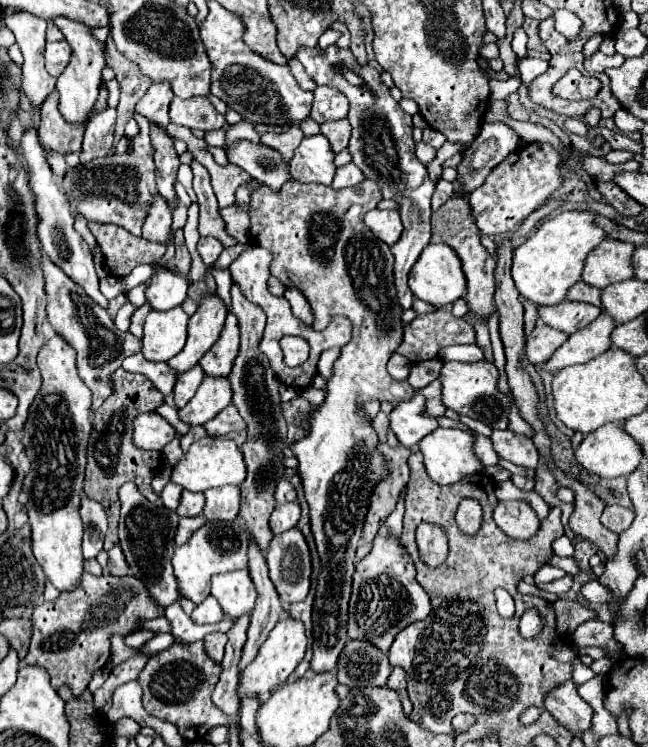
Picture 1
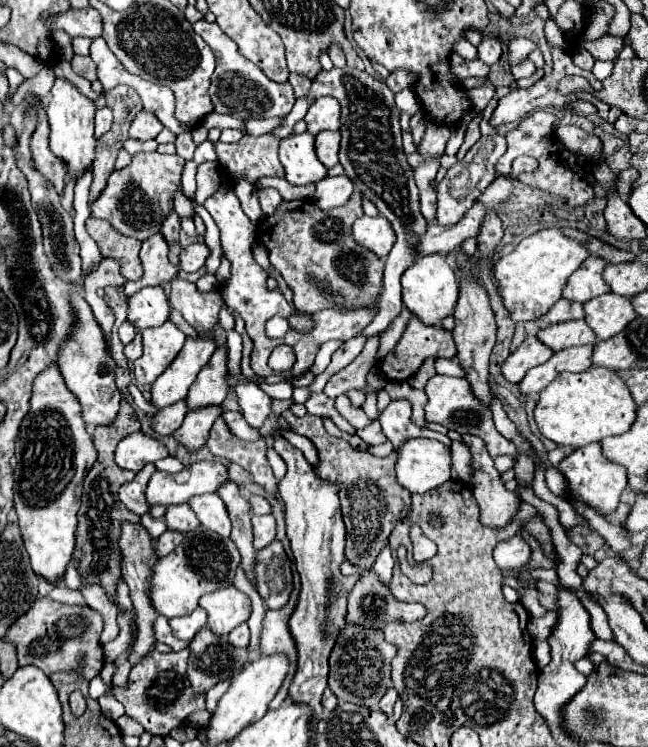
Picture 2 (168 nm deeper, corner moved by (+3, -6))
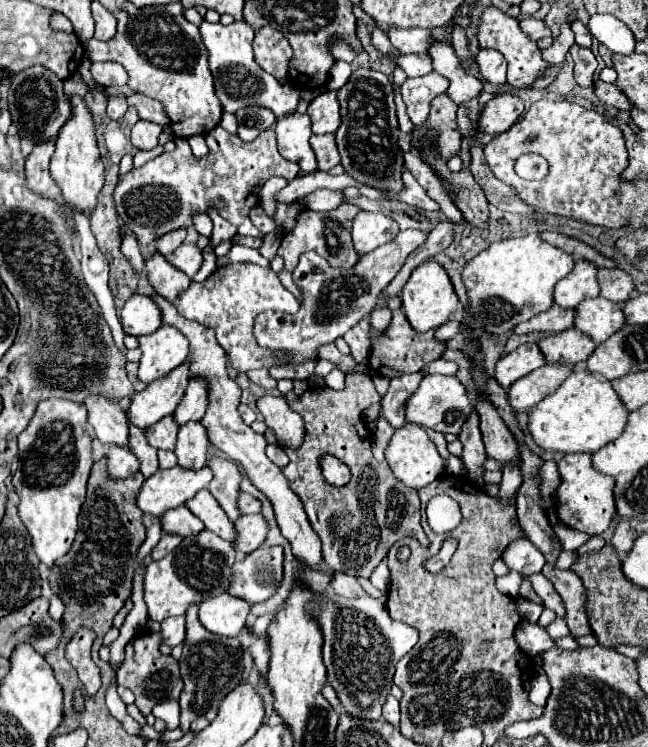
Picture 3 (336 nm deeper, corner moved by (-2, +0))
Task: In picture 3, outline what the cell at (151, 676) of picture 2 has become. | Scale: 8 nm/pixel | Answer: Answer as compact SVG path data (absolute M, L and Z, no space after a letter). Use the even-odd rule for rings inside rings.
M142 633L136 639L132 639L126 647L126 657L116 675L118 685L128 687L136 695L136 707L140 709L144 717L150 715L156 703L162 703L166 699L180 699L180 693L184 689L184 681L180 675L180 663L174 657L164 655L160 651L160 645L162 645L160 633Z

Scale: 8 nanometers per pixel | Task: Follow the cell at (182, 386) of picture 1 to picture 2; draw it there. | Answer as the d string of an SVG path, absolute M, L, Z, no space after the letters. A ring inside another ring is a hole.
M183 399L183 401L177 401L177 403L173 403L173 405L161 409L161 411L151 419L151 429L153 429L157 435L161 435L161 437L171 435L171 433L181 425L185 413L187 413L185 399Z

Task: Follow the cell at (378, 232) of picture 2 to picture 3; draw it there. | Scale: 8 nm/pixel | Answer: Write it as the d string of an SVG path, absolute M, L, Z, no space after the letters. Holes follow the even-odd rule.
M360 211L360 215L354 217L352 243L358 253L370 253L376 247L396 239L398 233L400 233L400 227L394 219L382 213Z

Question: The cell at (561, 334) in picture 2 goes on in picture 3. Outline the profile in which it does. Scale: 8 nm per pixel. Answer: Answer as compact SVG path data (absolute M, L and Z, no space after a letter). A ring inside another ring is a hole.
M570 327L566 331L552 333L544 339L540 339L538 347L544 353L548 363L564 361L564 363L576 365L576 363L584 361L596 349L596 343L588 335L584 335L580 329Z

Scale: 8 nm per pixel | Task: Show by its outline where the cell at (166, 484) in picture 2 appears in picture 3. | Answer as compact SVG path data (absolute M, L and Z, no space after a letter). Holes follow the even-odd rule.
M180 465L172 469L160 469L150 479L144 481L138 507L150 515L162 515L168 509L184 505L200 489L208 487L214 473L208 467L184 469Z

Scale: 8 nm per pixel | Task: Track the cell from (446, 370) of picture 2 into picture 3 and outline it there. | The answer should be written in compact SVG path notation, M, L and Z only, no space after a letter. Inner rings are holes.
M436 359L434 363L428 363L422 373L424 375L430 375L430 373L440 373L440 375L456 375L458 371L458 365L452 363L452 361L444 361L444 359Z

